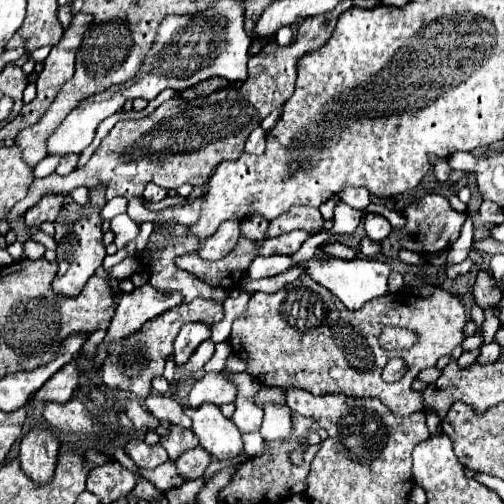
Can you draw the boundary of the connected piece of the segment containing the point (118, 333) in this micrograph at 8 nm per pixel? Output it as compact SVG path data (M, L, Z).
M150 283L136 287L132 293L122 293L112 323L108 327L106 339L98 345L98 363L104 363L104 357L108 355L106 347L110 343L138 331L148 319L180 305L182 301L184 299L178 293L156 293L156 289Z

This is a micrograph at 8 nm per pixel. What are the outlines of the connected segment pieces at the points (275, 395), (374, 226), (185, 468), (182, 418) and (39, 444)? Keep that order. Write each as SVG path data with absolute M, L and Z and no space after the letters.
M262 385L262 391L256 395L256 403L262 407L264 401L274 401L274 403L282 403L284 405L284 391L280 387Z
M366 213L364 215L364 229L366 229L366 233L372 241L382 241L392 231L390 223L382 215L376 215L376 213Z
M196 447L196 449L190 449L184 455L180 455L174 461L174 465L178 467L178 473L182 473L184 481L198 479L204 473L204 469L210 465L210 455L202 447Z
M148 395L144 403L146 403L146 409L156 419L164 419L168 423L174 423L174 425L180 425L180 427L186 427L186 429L192 427L192 421L182 411L182 405L178 405L170 397L166 397L166 395L164 397L162 395Z
M30 429L20 441L20 461L24 473L36 483L48 483L54 475L60 441L50 429Z

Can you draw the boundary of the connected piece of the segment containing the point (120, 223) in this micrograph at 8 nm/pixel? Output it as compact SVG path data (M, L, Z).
M120 214L110 221L110 228L115 235L114 244L118 249L124 248L139 233L139 226L127 215Z

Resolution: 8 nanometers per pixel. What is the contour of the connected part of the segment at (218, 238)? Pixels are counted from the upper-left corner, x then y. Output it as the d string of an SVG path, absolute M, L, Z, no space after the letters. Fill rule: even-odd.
M226 221L226 223L222 223L222 227L218 227L216 235L212 235L210 239L206 239L206 243L200 245L198 255L202 259L218 261L234 249L238 235L240 235L240 223L238 221Z

